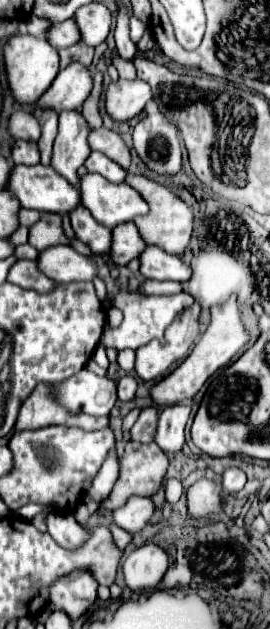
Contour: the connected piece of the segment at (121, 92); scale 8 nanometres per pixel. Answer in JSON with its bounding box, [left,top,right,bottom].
[106,78,152,120]

